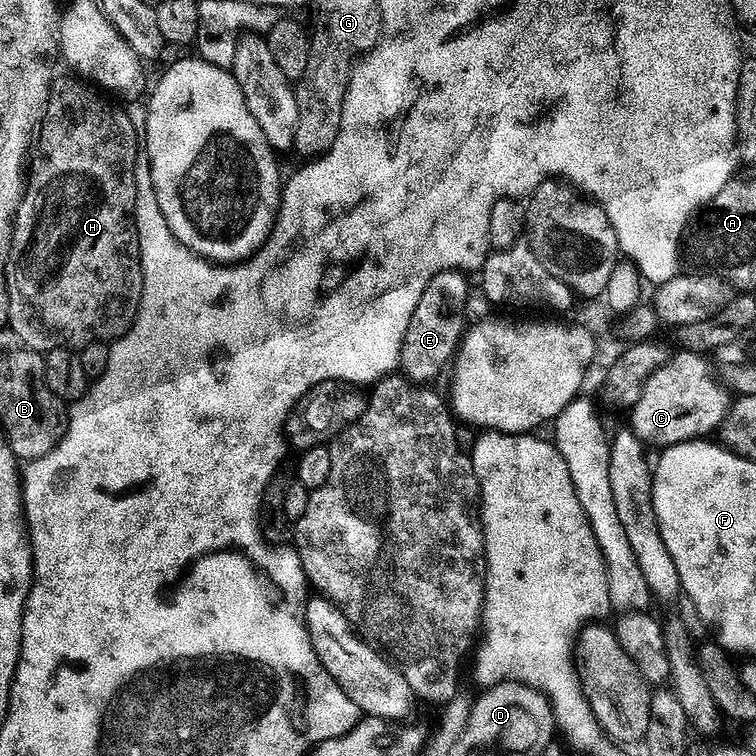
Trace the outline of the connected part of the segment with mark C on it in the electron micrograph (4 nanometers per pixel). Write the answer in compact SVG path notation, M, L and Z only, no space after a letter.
M680 350L680 353L671 355L663 366L656 370L646 382L642 390L642 398L638 398L636 404L631 405L632 421L630 427L632 433L645 444L656 447L656 450L669 448L672 444L681 444L687 440L708 438L719 429L720 423L726 418L730 409L730 392L727 387L716 377L712 364L707 355L699 352Z

